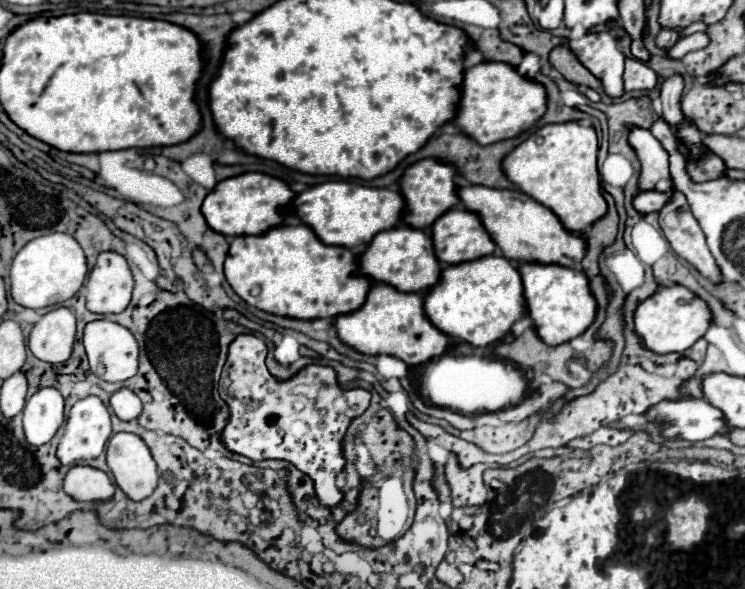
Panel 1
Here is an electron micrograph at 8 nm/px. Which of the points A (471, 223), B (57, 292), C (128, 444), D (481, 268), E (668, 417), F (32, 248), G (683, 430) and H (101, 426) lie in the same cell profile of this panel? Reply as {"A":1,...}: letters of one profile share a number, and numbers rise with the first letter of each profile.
{"A":1,"B":2,"C":3,"D":4,"E":5,"F":2,"G":5,"H":6}

